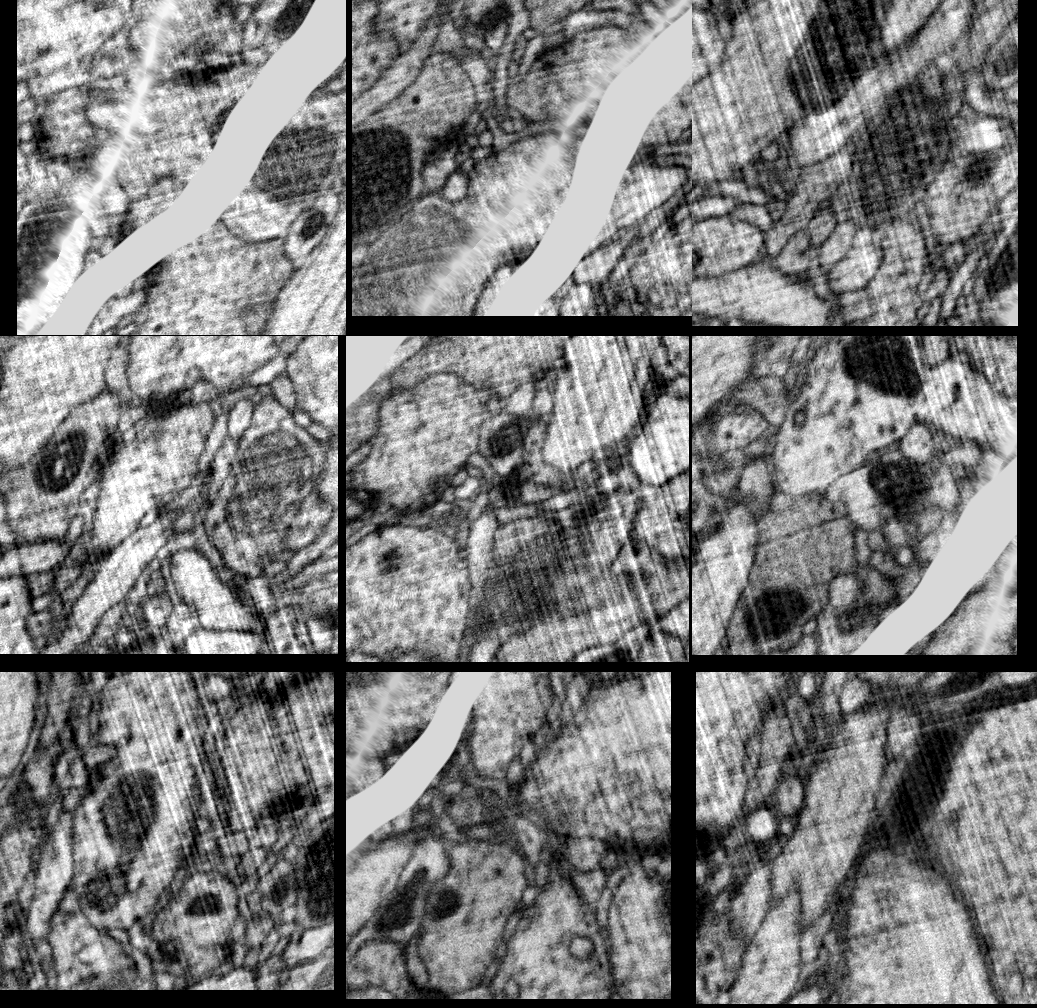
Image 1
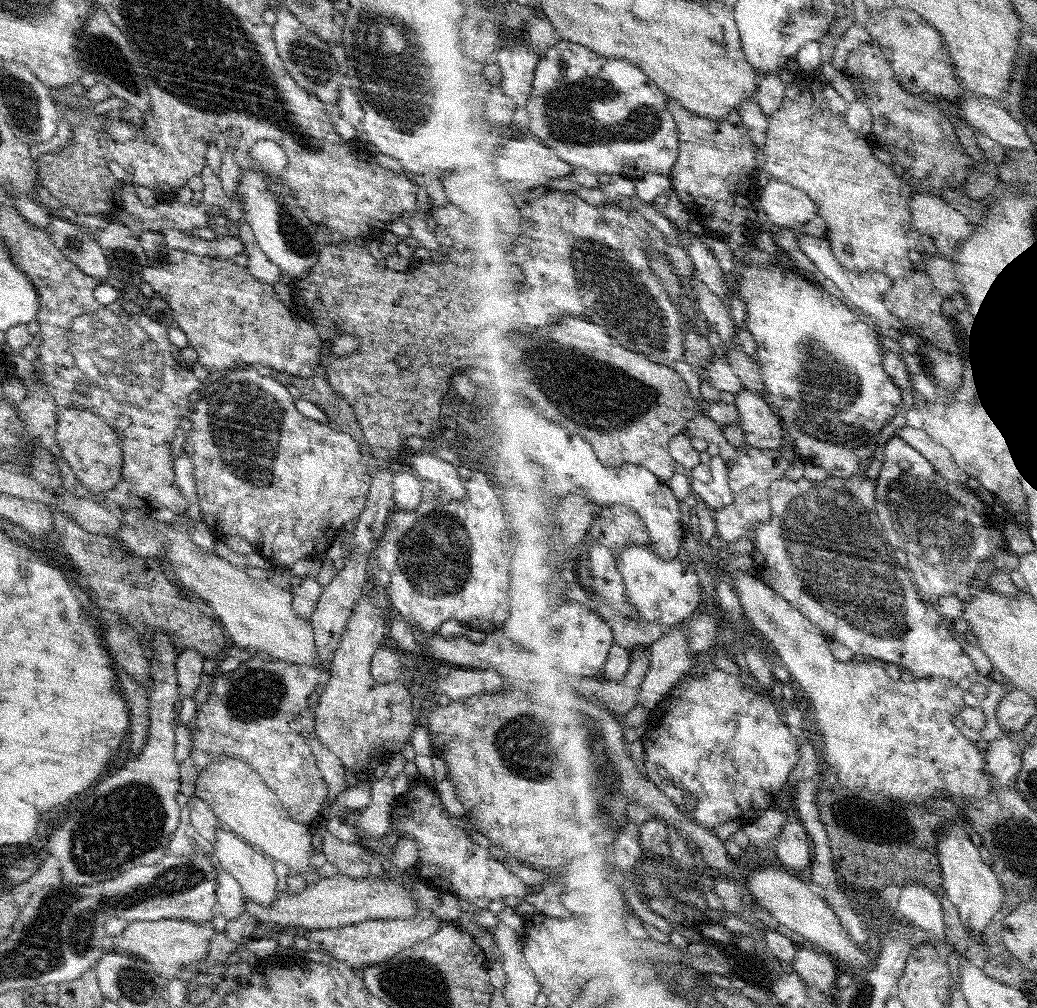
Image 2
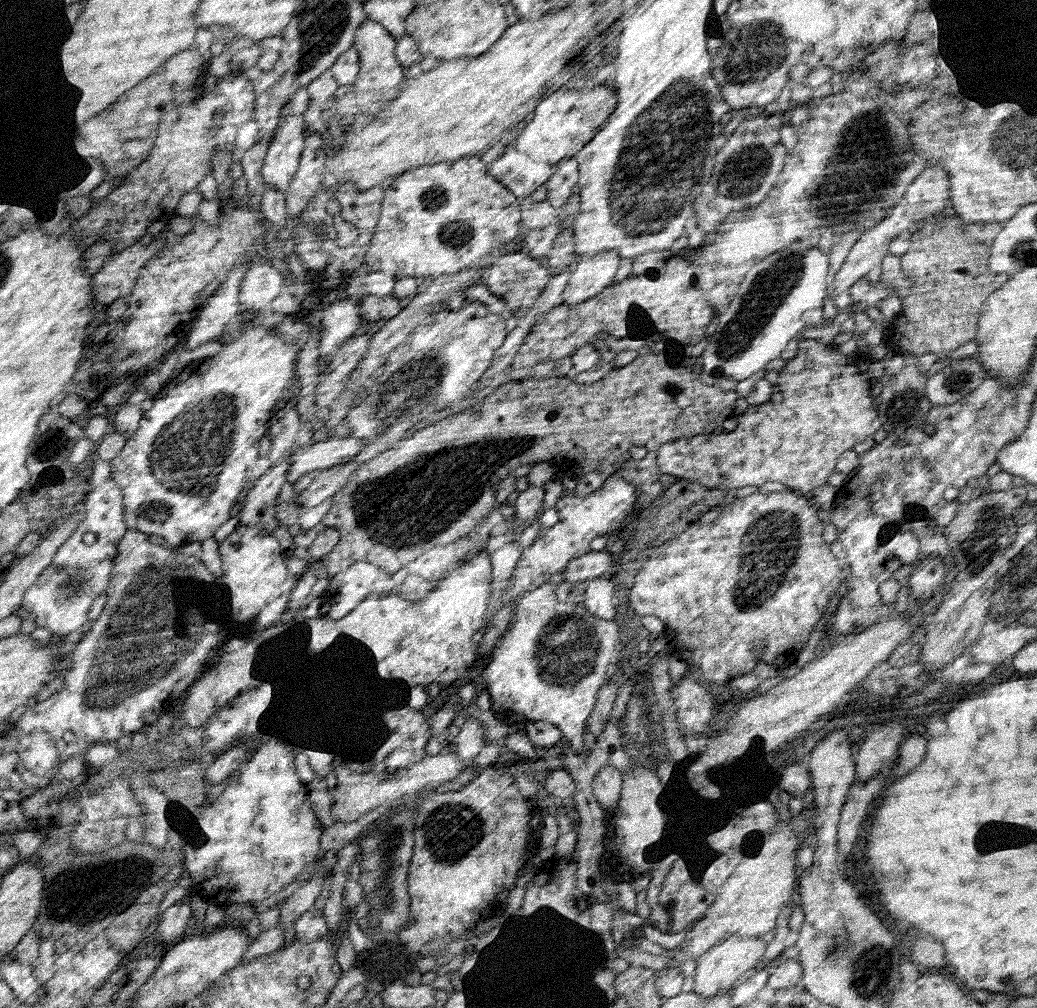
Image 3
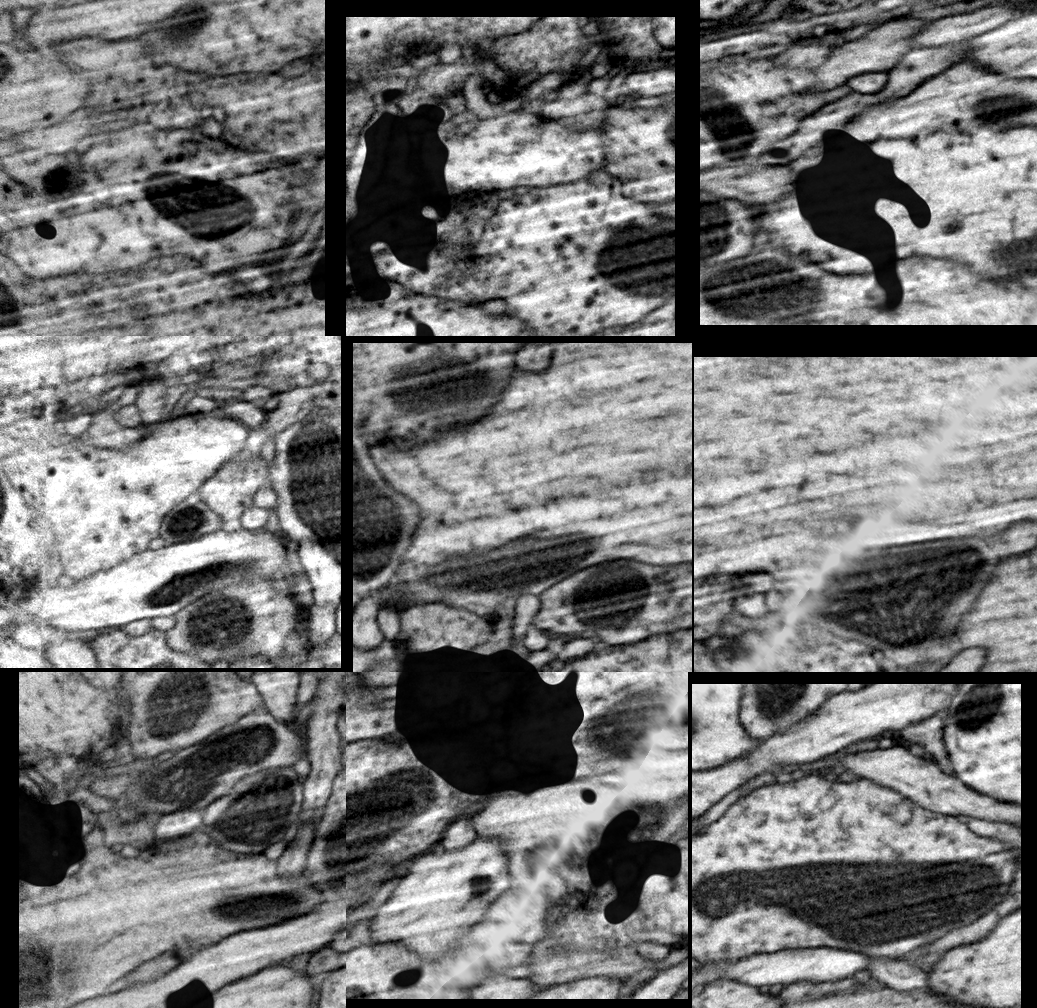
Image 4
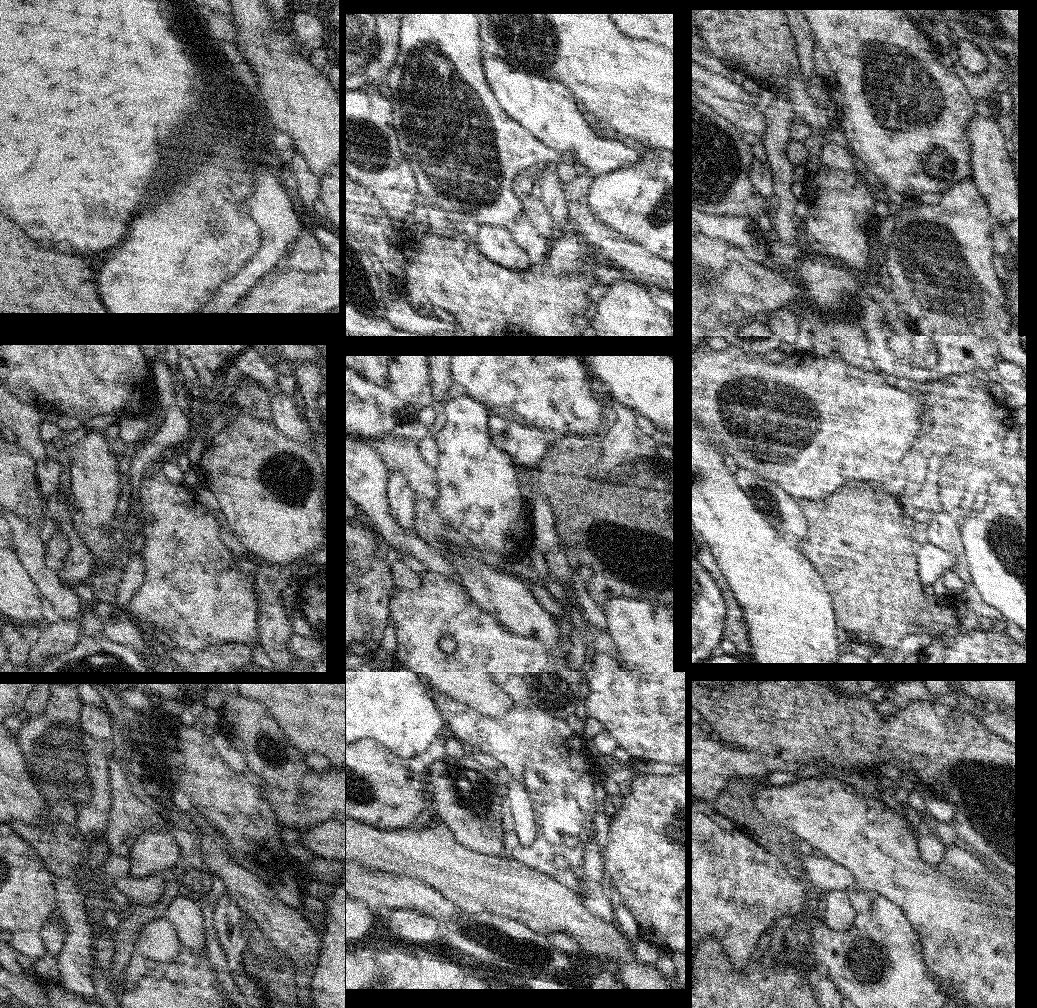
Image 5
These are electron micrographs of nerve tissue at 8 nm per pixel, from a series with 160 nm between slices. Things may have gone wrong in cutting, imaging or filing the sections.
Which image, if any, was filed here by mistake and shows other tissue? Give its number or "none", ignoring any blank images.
4

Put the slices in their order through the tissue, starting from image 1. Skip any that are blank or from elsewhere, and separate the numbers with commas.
1, 5, 3, 2

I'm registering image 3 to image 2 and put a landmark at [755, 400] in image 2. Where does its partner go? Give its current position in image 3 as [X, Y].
[255, 488]

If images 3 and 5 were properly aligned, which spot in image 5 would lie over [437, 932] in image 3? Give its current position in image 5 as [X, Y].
[299, 577]

